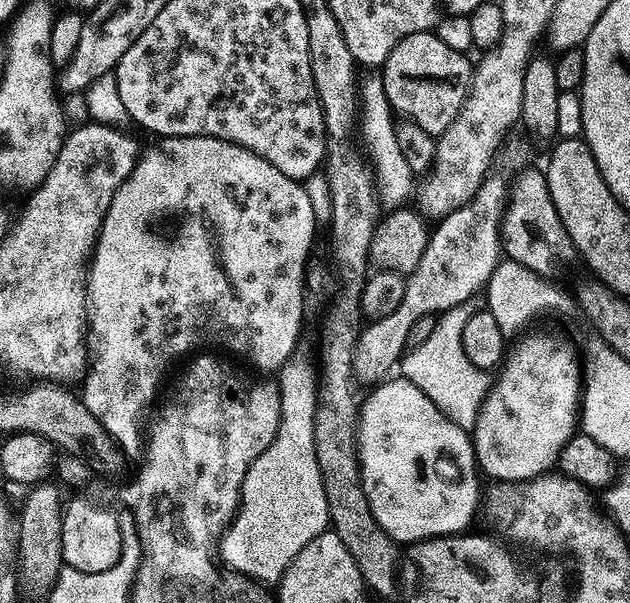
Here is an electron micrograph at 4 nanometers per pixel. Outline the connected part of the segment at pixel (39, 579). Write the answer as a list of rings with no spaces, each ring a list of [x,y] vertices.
[[[41,481],[27,488],[28,496],[24,499],[20,511],[18,507],[18,532],[16,535],[16,561],[20,563],[21,580],[28,581],[36,587],[51,586],[63,567],[61,555],[62,521],[65,504],[60,499],[61,488],[55,482]]]

